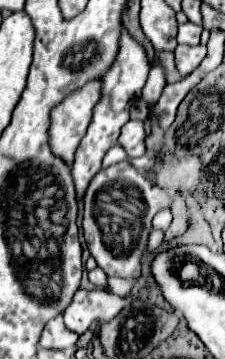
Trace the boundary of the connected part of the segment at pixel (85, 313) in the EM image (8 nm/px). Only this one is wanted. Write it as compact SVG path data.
M80 289L80 291L76 291L70 307L64 311L64 325L70 331L82 335L94 323L110 321L126 305L130 305L130 301L120 299L114 293Z

